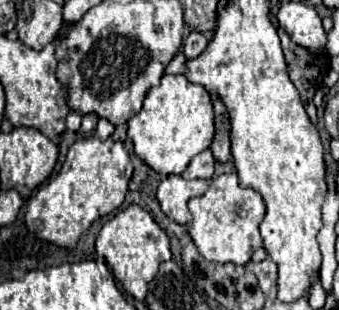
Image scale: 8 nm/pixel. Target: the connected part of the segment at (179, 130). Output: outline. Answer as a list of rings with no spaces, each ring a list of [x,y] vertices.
[[[166,74],[160,82],[160,86],[150,88],[144,98],[142,110],[128,122],[128,136],[134,142],[134,152],[138,158],[142,158],[152,170],[158,174],[182,174],[188,162],[198,154],[204,152],[212,138],[214,138],[214,110],[210,94],[204,90],[204,86],[192,84],[186,80],[186,76],[172,76]]]

